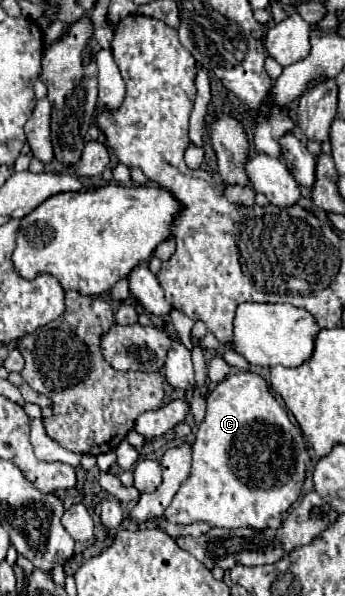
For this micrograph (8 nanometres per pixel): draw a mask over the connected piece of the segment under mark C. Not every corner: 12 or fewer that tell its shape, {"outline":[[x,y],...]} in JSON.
{"outline":[[255,371],[207,395],[169,523],[279,527],[309,453]]}

